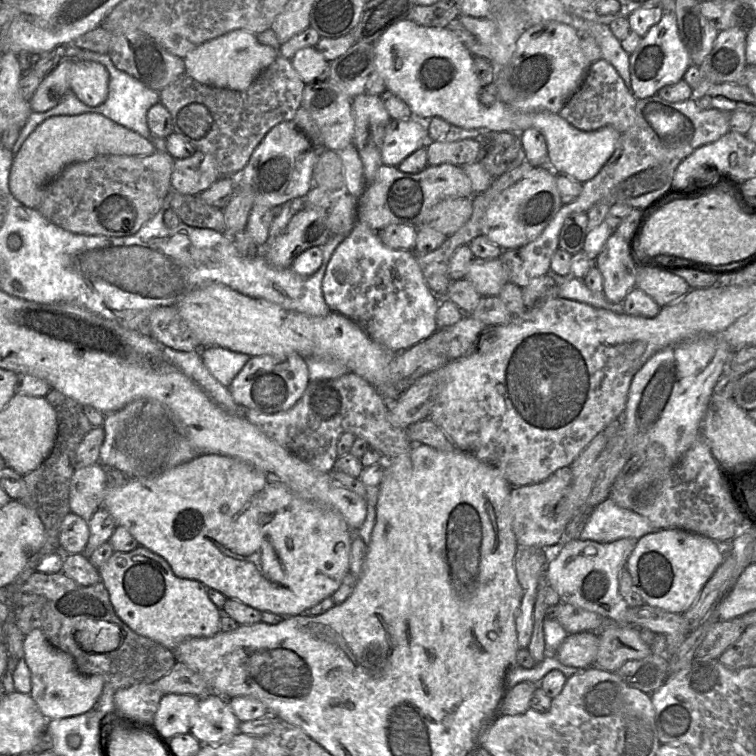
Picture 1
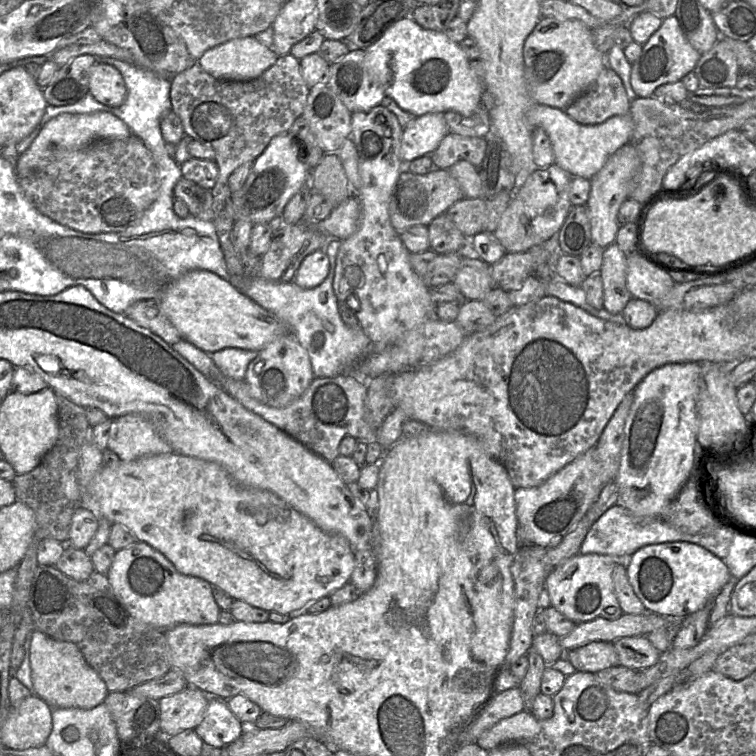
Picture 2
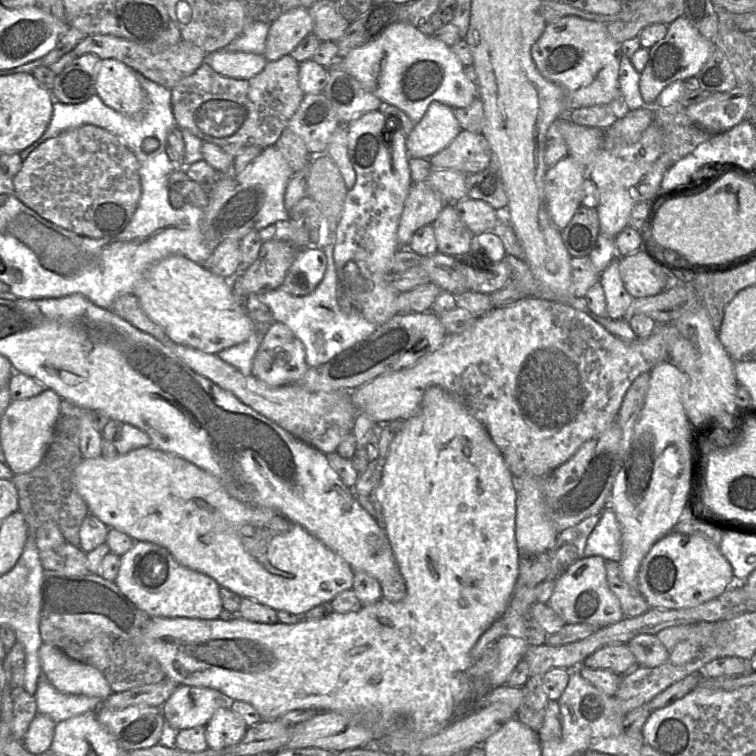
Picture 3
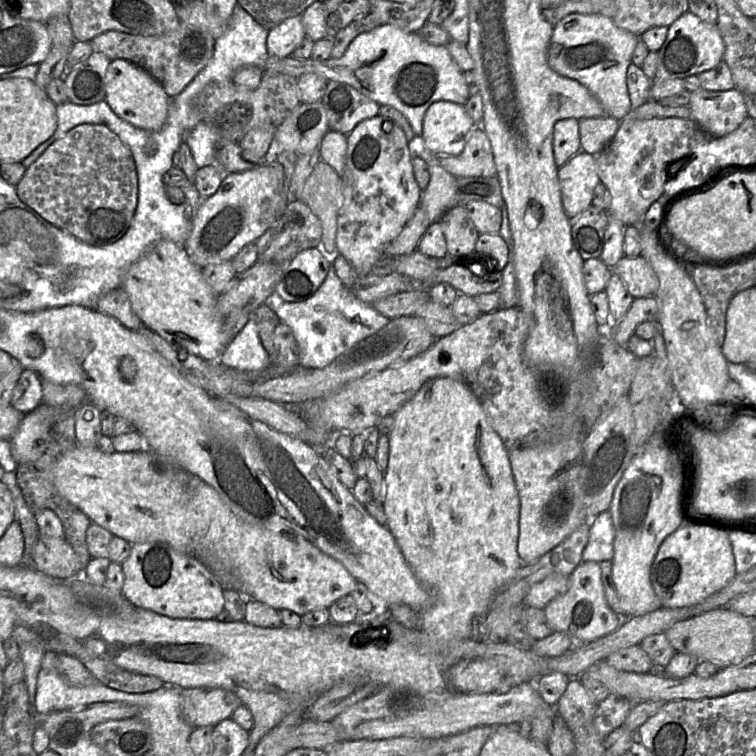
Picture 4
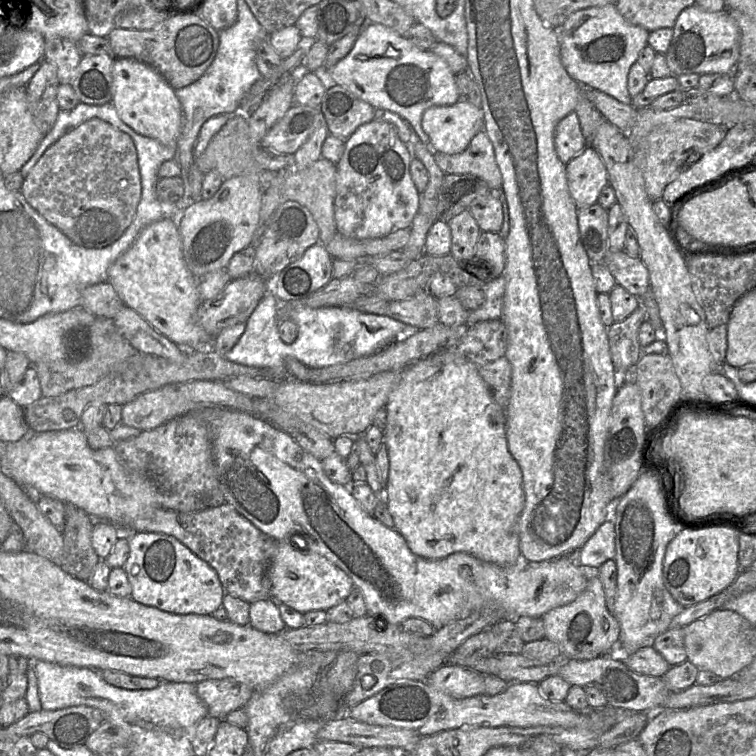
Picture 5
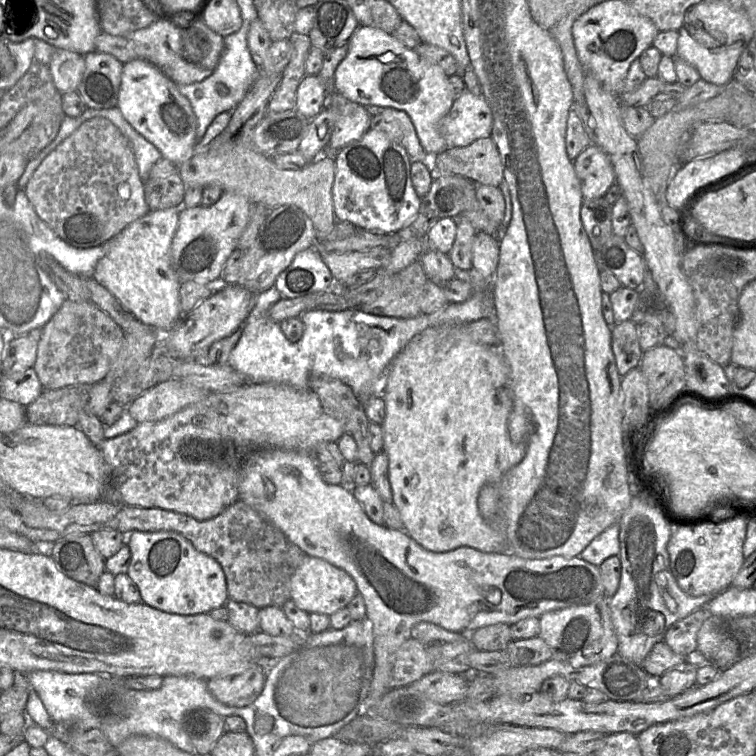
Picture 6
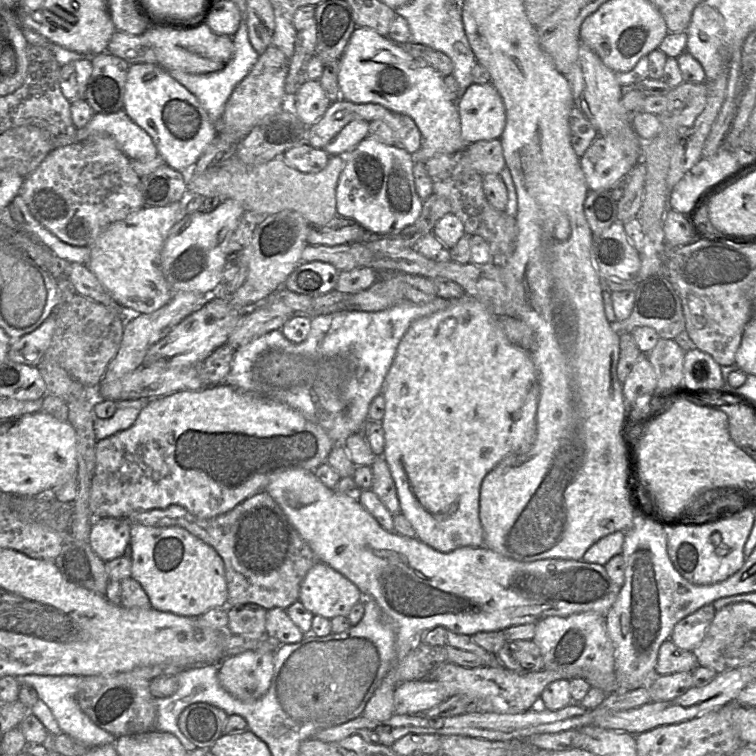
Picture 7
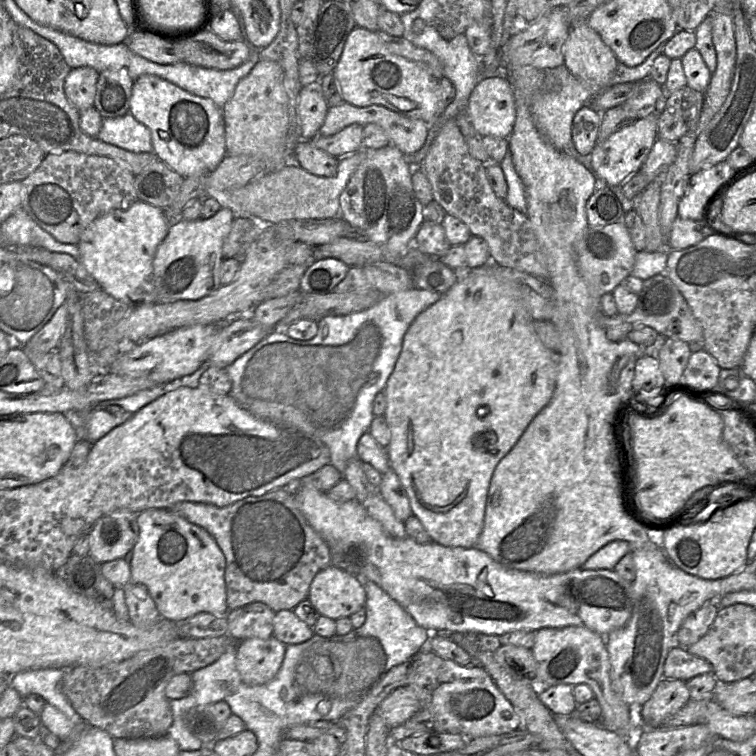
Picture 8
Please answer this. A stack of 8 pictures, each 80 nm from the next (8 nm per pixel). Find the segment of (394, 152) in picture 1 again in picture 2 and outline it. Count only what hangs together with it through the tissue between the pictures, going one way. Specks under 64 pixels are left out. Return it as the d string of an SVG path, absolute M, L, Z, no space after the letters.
M426 113L415 117L403 129L400 159L406 164L430 155L448 133L444 113Z

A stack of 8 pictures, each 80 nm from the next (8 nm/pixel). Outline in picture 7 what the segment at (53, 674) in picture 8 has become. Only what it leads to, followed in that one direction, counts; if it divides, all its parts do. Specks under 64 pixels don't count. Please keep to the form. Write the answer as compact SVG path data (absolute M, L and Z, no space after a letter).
M35 675L14 676L20 685L33 687L40 700L42 700L51 710L60 729L65 734L77 740L87 747L101 746L104 744L113 744L111 734L98 727L81 710L77 700L76 693L82 677L75 675Z

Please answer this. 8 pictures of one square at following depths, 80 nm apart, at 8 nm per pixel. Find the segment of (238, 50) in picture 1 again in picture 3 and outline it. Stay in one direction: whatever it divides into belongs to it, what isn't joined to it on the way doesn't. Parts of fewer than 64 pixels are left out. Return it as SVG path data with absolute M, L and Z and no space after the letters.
M221 49L207 53L204 63L224 76L235 79L249 79L259 74L268 60L264 55Z

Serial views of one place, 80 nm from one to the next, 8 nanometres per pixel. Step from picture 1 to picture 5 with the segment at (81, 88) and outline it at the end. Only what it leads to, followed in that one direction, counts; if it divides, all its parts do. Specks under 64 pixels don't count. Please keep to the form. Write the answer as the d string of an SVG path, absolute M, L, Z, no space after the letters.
M114 58L113 98L119 117L135 132L165 145L177 145L181 132L182 109L175 90L151 66L131 58Z

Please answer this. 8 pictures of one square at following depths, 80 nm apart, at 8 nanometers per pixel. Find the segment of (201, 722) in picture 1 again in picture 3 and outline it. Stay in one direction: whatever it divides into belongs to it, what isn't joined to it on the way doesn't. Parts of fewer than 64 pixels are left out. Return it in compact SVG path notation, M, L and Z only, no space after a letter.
M230 707L215 711L205 726L205 737L208 747L222 750L241 741L247 731L245 722Z

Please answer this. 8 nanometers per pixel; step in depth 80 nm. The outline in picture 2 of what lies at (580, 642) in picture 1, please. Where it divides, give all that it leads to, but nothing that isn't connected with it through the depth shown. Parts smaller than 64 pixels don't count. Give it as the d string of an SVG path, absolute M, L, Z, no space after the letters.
M591 642L570 650L564 657L574 671L596 673L598 671L618 666L618 656L613 642Z

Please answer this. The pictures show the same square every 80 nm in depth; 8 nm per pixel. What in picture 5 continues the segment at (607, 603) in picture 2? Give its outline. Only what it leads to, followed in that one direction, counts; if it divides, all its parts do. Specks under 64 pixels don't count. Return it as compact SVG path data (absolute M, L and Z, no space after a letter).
M593 571L585 590L569 604L547 611L543 616L545 638L556 643L569 659L591 660L617 651L620 625L606 604L602 582Z

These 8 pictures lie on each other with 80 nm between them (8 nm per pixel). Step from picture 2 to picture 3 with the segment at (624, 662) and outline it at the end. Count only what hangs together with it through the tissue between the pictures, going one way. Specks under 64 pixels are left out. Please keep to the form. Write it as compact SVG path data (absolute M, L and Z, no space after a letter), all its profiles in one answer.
M654 634L636 635L627 646L635 656L638 666L657 667L669 661L670 651Z

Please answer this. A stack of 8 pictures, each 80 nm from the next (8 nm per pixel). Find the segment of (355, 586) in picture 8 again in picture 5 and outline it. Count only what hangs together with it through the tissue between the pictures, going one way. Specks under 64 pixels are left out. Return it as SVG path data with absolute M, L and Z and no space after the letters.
M297 540L275 541L275 551L267 574L271 599L302 614L318 610L327 611L345 601L354 587L352 579L324 556L302 551L297 547Z

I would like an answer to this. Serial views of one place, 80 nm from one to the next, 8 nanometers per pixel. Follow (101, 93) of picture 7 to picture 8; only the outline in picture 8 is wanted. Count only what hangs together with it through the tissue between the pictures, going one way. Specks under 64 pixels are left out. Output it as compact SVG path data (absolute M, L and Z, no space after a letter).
M124 68L106 69L99 73L93 107L103 119L129 112L133 83Z

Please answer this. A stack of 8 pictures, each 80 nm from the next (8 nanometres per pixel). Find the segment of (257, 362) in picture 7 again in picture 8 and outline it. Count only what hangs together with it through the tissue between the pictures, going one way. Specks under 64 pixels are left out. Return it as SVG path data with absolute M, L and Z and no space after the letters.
M412 287L406 291L385 294L381 299L370 308L353 312L347 315L328 316L320 319L316 335L309 340L297 340L289 337L284 330L272 330L265 338L259 341L251 349L238 357L230 364L226 371L231 379L232 387L230 395L234 400L251 414L261 419L272 422L276 425L286 428L295 428L308 433L322 441L330 451L330 464L332 464L340 473L342 473L349 460L357 457L357 444L360 437L368 432L370 424L374 418L372 413L372 403L378 393L382 393L389 376L391 375L397 359L399 358L404 335L413 322L413 320L428 307L436 303L442 294L426 289L417 289Z

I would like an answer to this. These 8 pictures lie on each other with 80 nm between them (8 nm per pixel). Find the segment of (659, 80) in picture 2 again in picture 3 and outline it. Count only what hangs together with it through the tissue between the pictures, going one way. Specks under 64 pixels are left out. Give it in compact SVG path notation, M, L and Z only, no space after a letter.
M684 16L668 24L665 37L649 48L649 57L640 71L639 89L645 103L653 103L659 92L676 80L696 76L715 49L714 41L703 36Z

